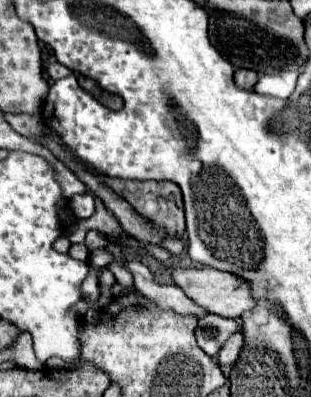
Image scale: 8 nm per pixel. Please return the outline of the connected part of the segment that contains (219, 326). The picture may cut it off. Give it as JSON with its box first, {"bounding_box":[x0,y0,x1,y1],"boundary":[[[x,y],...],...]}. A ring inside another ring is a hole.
{"bounding_box":[196,315,240,357],"boundary":[[[208,315],[198,319],[198,327],[196,327],[196,341],[200,345],[200,349],[210,355],[216,357],[216,353],[220,351],[220,347],[226,343],[226,339],[240,331],[238,321],[234,319],[224,319],[220,315]]]}

